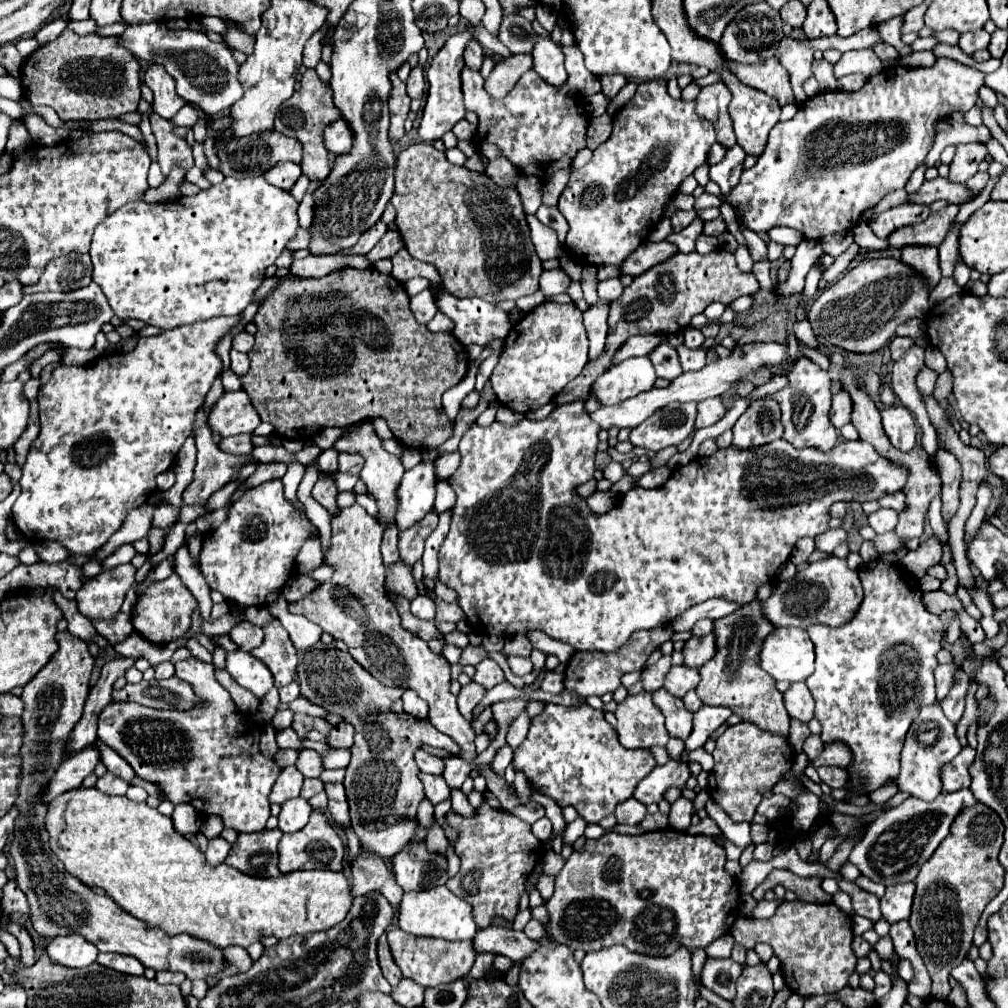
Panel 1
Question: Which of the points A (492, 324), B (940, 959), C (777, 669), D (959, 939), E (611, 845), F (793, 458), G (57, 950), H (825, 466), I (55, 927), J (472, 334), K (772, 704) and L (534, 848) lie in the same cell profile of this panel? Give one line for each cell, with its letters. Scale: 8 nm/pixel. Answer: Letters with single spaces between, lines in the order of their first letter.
A J
B D
C
E
F H
G
I
K
L

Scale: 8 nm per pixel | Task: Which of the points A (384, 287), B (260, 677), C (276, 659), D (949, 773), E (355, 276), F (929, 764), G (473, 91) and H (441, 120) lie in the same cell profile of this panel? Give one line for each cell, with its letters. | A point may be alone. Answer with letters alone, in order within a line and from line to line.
A E
B
C
D
F
G
H

